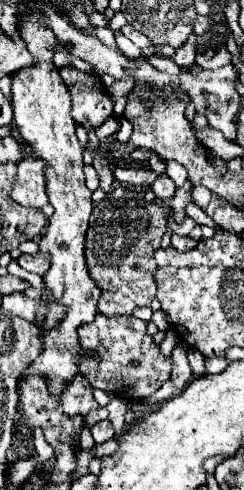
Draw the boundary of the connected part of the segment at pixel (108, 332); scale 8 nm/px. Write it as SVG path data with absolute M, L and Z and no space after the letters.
M99 313L93 323L77 329L81 345L97 353L97 361L85 361L81 365L81 373L85 373L93 387L113 393L119 399L145 399L171 377L173 359L161 353L153 337L147 335L145 325L145 321L135 317L105 317Z

